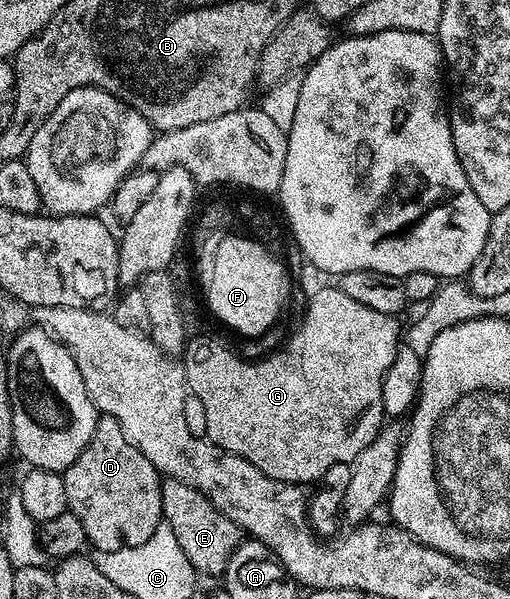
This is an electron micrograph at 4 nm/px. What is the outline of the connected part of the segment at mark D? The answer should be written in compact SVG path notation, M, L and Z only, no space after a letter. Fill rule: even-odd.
M103 415L96 422L95 432L86 449L62 472L65 481L65 497L67 510L73 512L77 521L81 521L82 528L87 534L87 542L96 552L120 551L126 547L145 545L149 537L157 529L157 525L164 522L163 506L163 479L161 472L151 464L149 457L141 453L125 437L125 433L113 417Z

